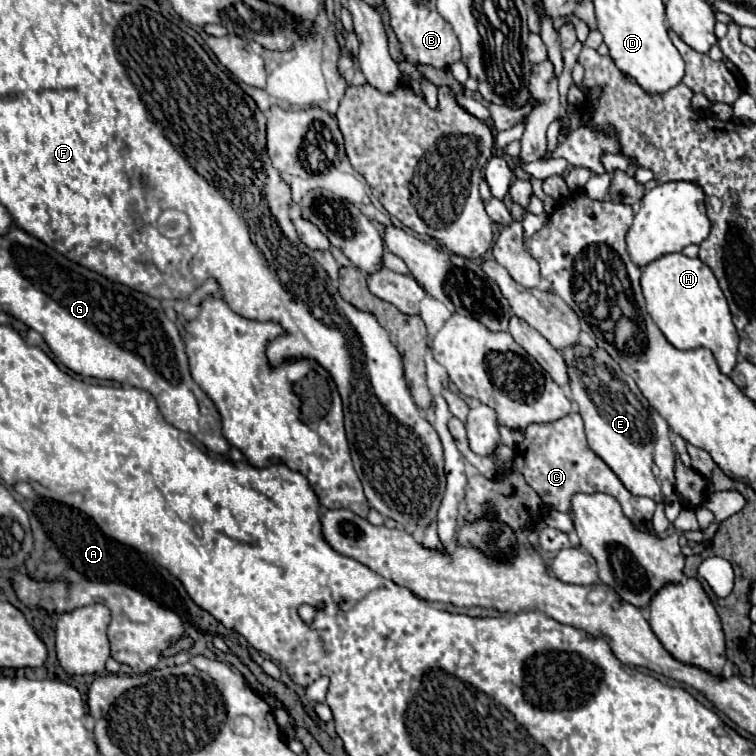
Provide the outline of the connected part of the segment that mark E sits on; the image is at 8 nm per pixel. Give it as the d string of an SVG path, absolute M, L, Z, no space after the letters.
M576 343L572 347L564 347L560 353L568 367L570 397L578 403L586 425L588 445L618 475L630 493L650 497L654 501L664 501L660 479L654 471L654 443L658 433L656 423L666 423L660 419L660 415L654 413L646 397L636 387L634 379L626 375L604 349L596 347L594 351L588 351L588 347Z

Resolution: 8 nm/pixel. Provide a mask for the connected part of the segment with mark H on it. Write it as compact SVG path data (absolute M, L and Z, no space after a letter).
M668 253L642 267L640 285L646 299L646 311L664 337L676 349L710 349L720 371L730 375L738 363L738 333L712 269L698 257L690 259L684 253Z

